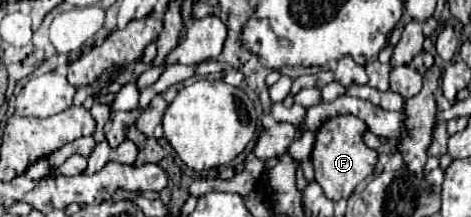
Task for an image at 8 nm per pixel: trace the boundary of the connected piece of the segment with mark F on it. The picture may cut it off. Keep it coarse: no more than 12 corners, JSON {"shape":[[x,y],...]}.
{"shape":[[336,115],[316,131],[312,165],[332,201],[376,167],[366,123]]}

